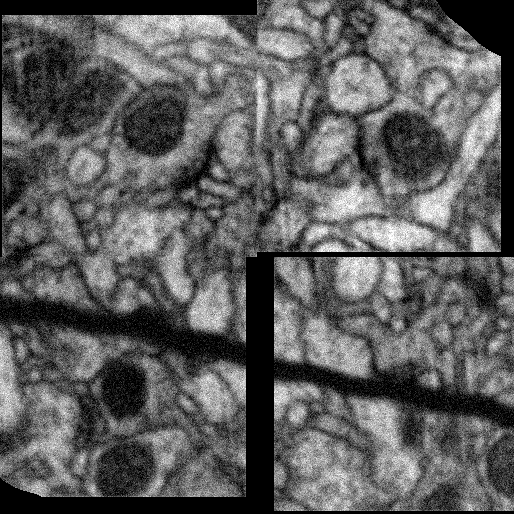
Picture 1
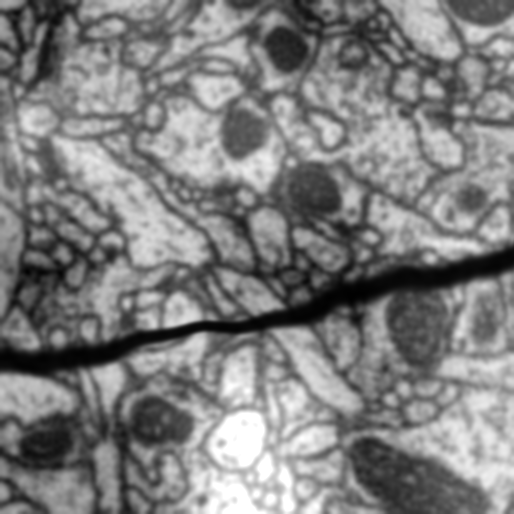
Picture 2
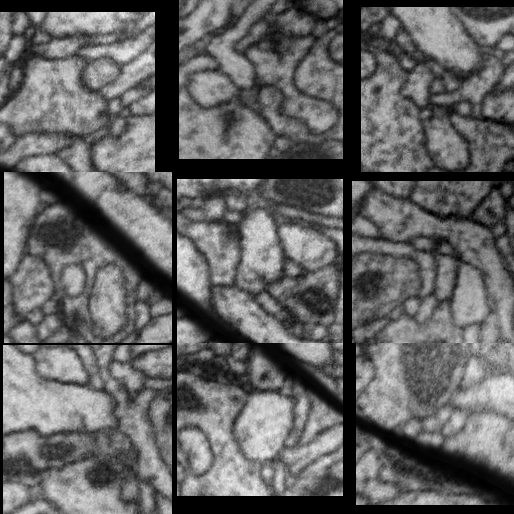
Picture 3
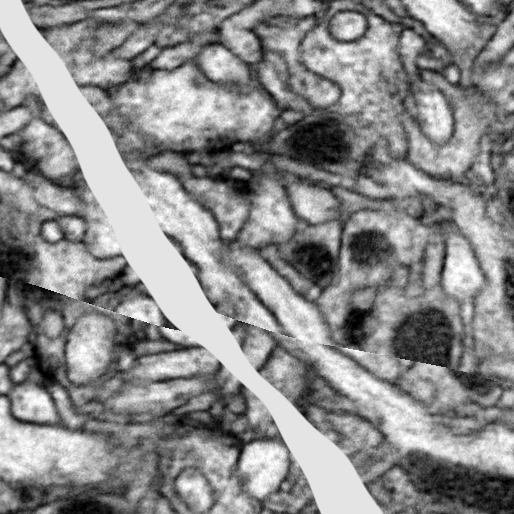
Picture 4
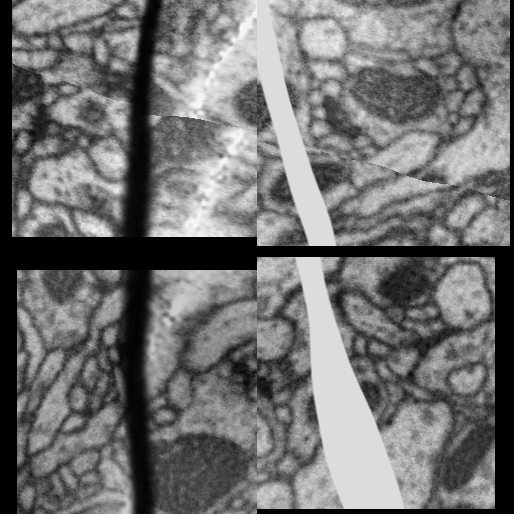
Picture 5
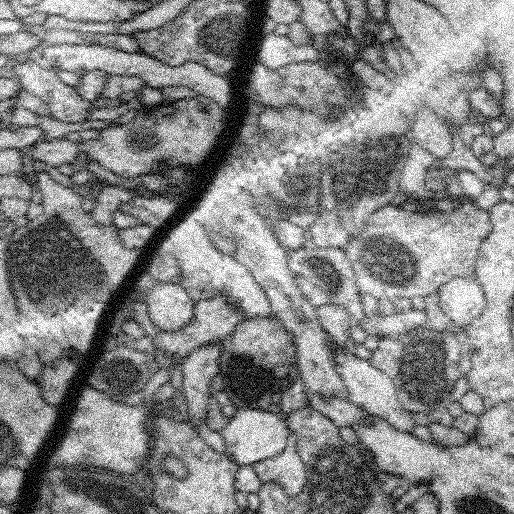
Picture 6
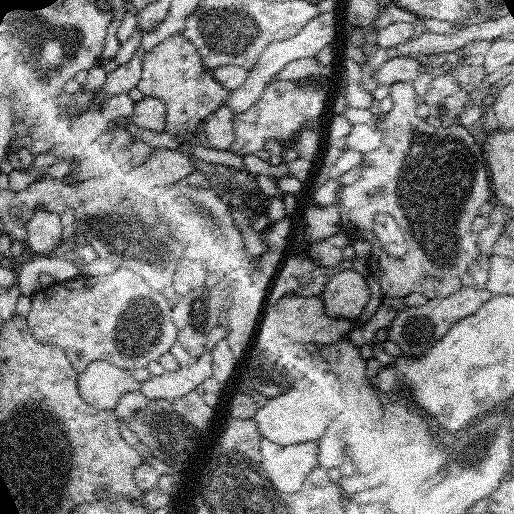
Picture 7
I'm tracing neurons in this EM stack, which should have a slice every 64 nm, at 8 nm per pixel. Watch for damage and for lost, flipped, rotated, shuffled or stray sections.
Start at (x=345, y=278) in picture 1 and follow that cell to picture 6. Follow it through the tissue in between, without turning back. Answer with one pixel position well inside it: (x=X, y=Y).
(x=170, y=307)

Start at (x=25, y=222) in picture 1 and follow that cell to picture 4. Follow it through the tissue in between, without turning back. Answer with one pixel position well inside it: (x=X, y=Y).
(x=480, y=174)

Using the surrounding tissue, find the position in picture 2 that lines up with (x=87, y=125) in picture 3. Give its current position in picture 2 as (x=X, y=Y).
(x=120, y=109)

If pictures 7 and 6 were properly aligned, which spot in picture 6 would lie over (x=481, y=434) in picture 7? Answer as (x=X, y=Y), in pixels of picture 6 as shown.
(x=114, y=492)

